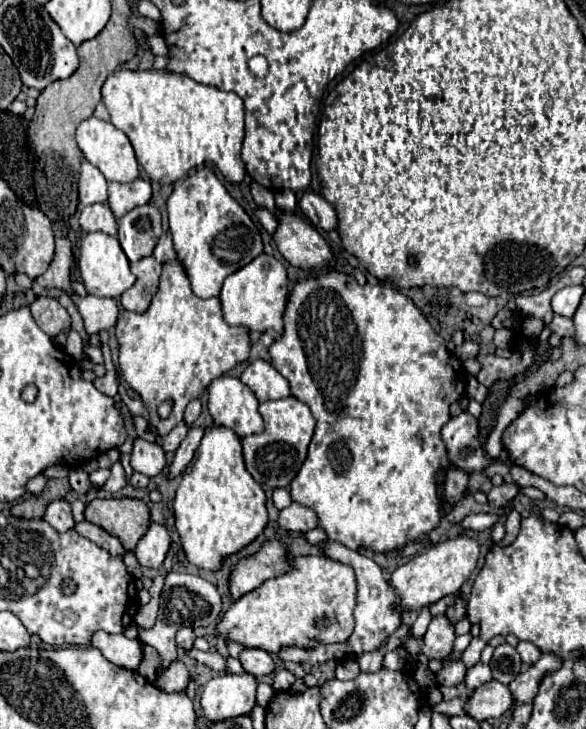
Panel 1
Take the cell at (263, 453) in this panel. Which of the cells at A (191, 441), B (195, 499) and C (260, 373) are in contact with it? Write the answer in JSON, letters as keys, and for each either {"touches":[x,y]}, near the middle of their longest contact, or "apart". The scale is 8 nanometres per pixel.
{"A":"apart","B":{"touches":[245,465]},"C":{"touches":[275,399]}}

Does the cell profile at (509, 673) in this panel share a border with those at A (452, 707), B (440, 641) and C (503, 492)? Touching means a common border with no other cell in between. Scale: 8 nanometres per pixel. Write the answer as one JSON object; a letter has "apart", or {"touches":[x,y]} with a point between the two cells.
{"A":"apart","B":"apart","C":"apart"}

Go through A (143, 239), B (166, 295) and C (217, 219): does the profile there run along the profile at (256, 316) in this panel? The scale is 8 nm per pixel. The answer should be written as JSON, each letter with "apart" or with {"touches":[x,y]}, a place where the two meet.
{"A":"apart","B":{"touches":[225,320]},"C":{"touches":[237,270]}}

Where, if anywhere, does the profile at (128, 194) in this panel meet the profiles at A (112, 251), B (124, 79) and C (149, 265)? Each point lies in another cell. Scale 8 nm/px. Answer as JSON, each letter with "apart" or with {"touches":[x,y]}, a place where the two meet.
{"A":"apart","B":{"touches":[147,178]},"C":"apart"}

